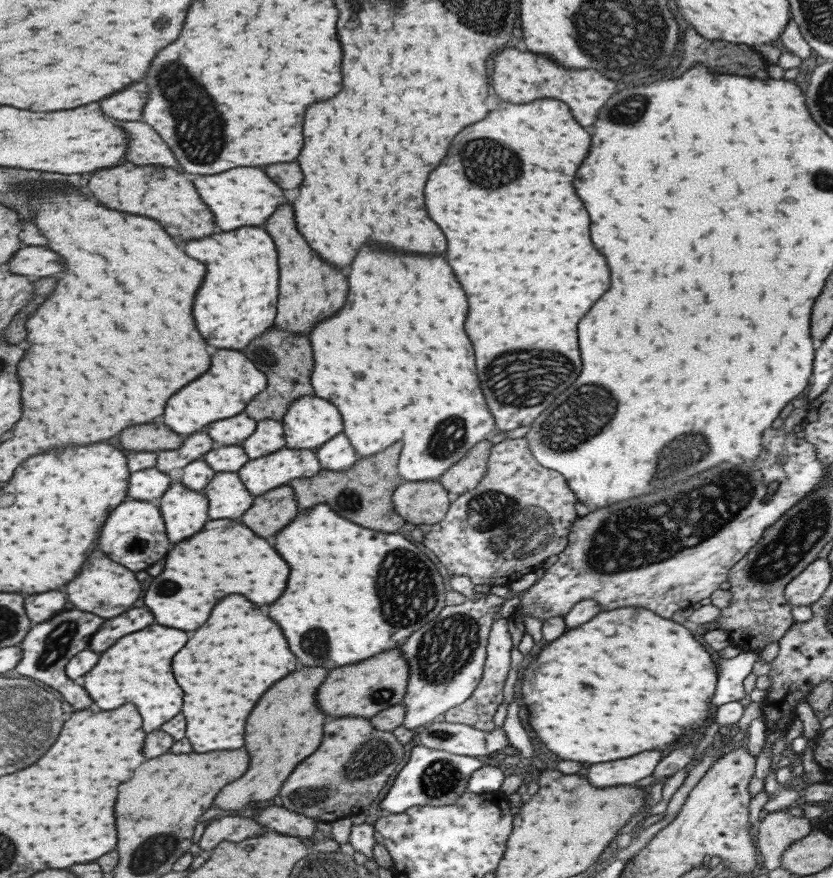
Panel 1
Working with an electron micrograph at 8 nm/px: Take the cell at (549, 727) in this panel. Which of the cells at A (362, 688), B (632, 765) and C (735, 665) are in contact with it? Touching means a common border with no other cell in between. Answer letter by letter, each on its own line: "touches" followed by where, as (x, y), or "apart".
A: apart
B: touches (624, 757)
C: touches (712, 694)

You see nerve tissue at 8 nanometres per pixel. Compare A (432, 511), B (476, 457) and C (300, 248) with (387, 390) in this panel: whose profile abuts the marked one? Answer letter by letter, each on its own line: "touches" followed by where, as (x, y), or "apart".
A: touches (421, 480)
B: touches (461, 457)
C: touches (336, 310)

